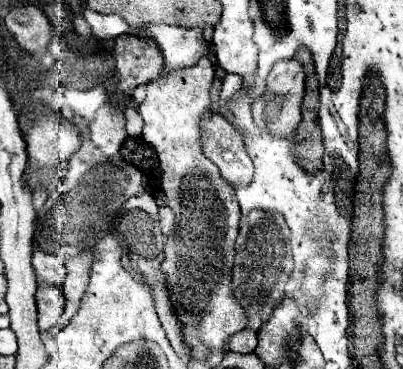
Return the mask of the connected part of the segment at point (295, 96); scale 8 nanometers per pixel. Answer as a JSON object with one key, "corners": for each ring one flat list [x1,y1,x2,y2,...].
{"corners":[[291,58,291,60,279,60,273,66,273,70,269,72,269,76,267,76,265,94,259,96,253,102,255,124,261,130,269,130,269,132,279,134,279,136,287,136,287,134,295,132,295,128,301,122,303,94,305,94,305,72,303,72,303,66,295,58]]}

